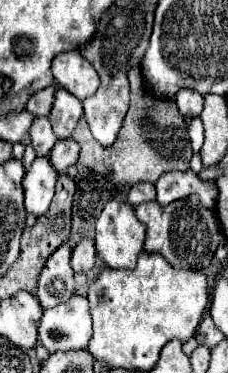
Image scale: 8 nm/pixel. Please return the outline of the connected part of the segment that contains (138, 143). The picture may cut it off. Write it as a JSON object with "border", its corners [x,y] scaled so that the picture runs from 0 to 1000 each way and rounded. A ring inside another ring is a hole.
{"border":[[[579,180],[561,190],[561,212],[570,212],[570,292],[553,303],[553,319],[535,330],[535,346],[518,357],[518,373],[500,378],[491,394],[456,399],[421,373],[404,373],[404,357],[377,335],[377,319],[360,314],[360,324],[342,324],[316,373],[342,378],[351,389],[351,437],[377,442],[386,453],[456,469],[491,496],[588,496],[614,485],[658,485],[684,491],[693,475],[728,458],[816,458],[833,421],[842,421],[842,394],[833,394],[833,373],[825,373],[825,335],[807,324],[807,314],[789,314],[781,287],[754,265],[693,265],[667,249],[649,249],[649,239],[632,233],[632,212],[614,196],[614,180]]]}

